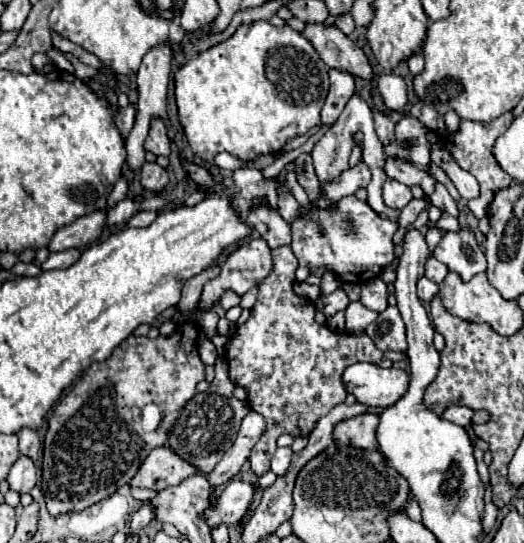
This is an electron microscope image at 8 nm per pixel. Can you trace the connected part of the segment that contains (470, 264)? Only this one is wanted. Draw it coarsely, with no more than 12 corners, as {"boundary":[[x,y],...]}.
{"boundary":[[445,232],[433,256],[465,282],[487,268],[475,234]]}

